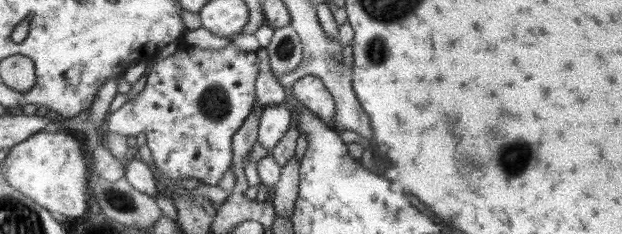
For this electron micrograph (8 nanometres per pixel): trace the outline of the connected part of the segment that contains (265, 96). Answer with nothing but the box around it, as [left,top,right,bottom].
[255,48,290,107]

